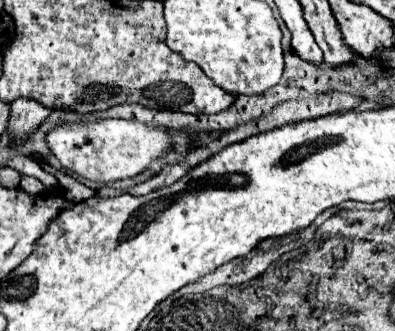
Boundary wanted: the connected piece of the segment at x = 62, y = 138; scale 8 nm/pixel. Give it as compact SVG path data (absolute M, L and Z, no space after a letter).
M78 120L58 124L54 130L48 132L46 142L52 154L68 172L104 184L132 178L144 172L152 160L156 160L170 148L170 136L166 128L146 126L128 120Z

